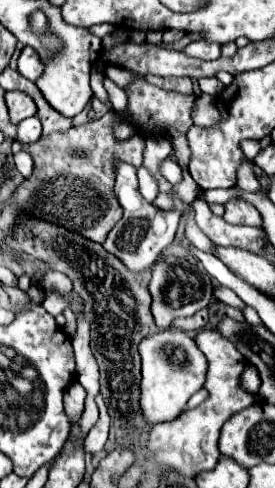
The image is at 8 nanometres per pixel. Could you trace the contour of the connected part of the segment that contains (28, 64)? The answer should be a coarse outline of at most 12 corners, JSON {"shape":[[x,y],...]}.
{"shape":[[32,47],[22,49],[18,71],[30,81],[44,73]]}

